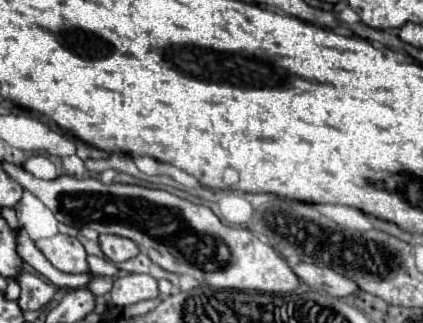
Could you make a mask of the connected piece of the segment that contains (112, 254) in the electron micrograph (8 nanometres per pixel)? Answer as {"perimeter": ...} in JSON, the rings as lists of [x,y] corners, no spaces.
{"perimeter":[[[102,234],[102,236],[98,236],[98,242],[100,242],[104,256],[112,262],[130,260],[140,252],[136,242],[132,242],[130,238],[124,238],[124,236],[116,236],[116,234]]]}

